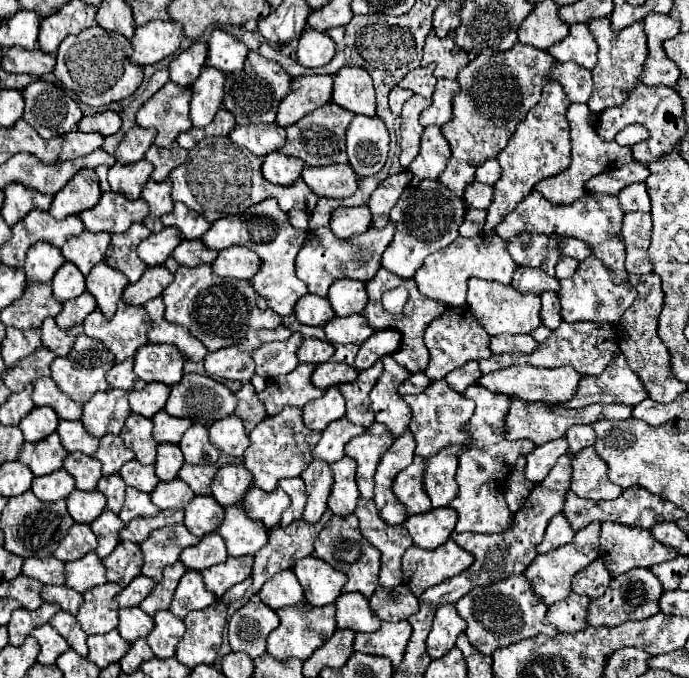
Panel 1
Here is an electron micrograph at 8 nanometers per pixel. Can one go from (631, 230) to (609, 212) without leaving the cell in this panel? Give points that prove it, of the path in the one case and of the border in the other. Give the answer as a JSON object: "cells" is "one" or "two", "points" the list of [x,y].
{"cells":"two","points":[[625,213],[622,222],[621,233],[619,236],[624,241],[625,267],[627,268],[627,271],[629,273]]}

